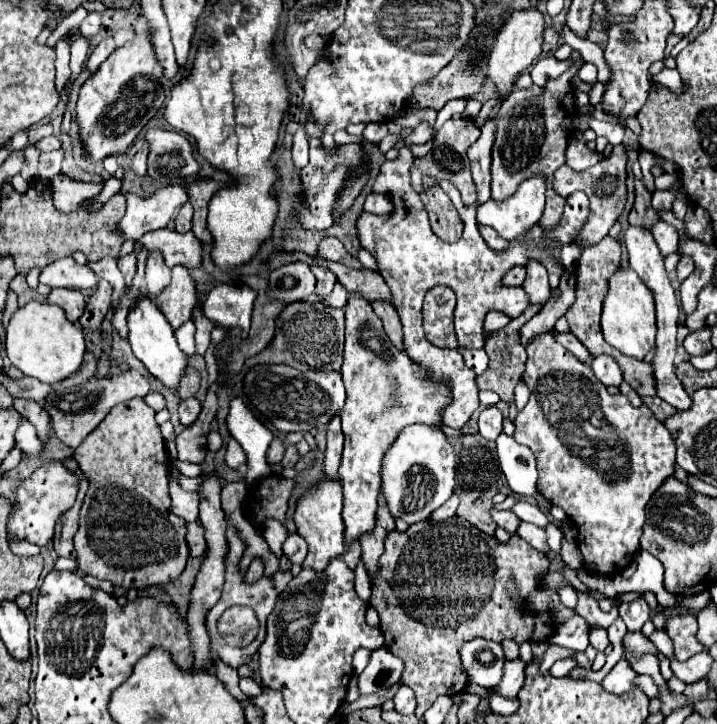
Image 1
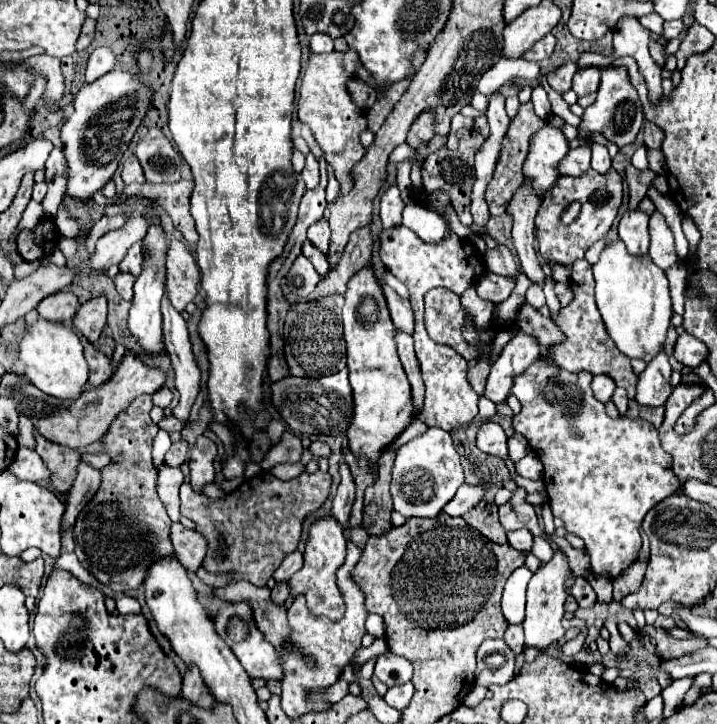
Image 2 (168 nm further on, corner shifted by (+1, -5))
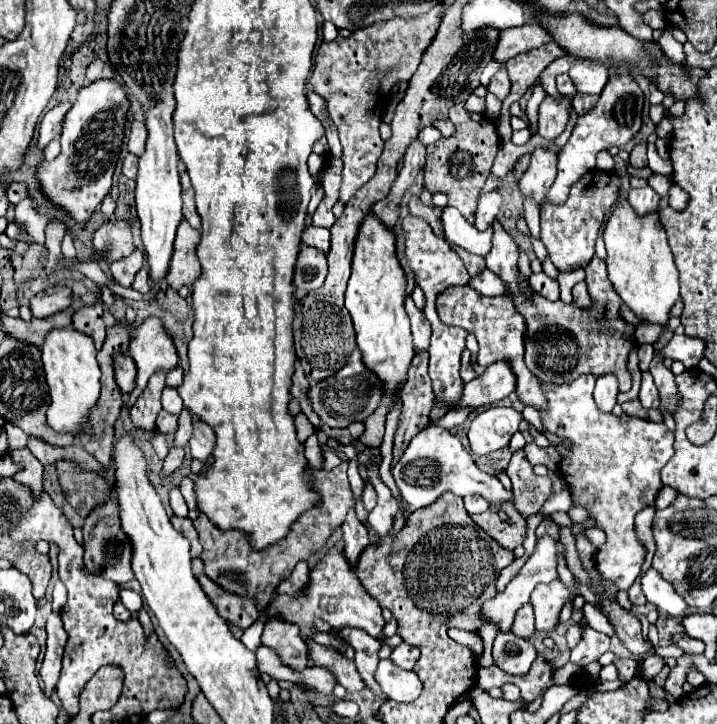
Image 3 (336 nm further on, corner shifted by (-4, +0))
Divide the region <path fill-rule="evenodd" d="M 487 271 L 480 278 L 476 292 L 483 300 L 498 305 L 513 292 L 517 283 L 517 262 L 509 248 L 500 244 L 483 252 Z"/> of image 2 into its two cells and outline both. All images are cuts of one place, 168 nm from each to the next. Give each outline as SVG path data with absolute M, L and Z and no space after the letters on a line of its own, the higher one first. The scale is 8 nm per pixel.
M503 244L495 248L486 247L486 250L483 252L483 260L485 261L487 271L493 272L493 274L512 277L520 271L517 268L517 262L513 254Z
M486 271L480 278L476 292L483 300L487 300L493 305L498 305L510 296L516 287L516 283L517 275L508 277Z

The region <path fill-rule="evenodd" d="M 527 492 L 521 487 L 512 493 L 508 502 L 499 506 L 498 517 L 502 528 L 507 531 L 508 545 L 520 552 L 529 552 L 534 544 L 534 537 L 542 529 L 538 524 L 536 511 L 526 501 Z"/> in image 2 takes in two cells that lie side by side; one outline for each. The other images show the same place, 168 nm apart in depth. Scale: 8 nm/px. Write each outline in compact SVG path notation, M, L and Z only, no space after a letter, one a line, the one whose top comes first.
M521 487L512 493L508 502L499 506L498 517L505 531L520 530L526 528L532 536L539 536L542 529L538 524L536 511L532 504L526 501L527 492Z
M520 528L520 530L515 531L509 530L506 533L508 545L511 545L515 550L527 553L532 550L534 537L532 536L532 533L529 532L529 530L526 530L526 528Z

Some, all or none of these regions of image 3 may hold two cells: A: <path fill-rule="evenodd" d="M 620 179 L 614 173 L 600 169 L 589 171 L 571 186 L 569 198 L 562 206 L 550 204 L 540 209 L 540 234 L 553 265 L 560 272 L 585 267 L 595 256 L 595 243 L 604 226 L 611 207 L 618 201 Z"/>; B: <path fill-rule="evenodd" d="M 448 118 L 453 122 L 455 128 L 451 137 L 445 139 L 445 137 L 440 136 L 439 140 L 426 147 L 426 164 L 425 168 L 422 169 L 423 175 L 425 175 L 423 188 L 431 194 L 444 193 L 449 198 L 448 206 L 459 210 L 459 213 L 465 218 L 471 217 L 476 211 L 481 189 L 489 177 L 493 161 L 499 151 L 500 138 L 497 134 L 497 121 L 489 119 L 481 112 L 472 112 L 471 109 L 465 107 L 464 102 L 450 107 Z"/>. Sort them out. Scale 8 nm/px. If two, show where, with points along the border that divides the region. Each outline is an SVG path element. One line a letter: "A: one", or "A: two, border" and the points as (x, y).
A: one
B: one

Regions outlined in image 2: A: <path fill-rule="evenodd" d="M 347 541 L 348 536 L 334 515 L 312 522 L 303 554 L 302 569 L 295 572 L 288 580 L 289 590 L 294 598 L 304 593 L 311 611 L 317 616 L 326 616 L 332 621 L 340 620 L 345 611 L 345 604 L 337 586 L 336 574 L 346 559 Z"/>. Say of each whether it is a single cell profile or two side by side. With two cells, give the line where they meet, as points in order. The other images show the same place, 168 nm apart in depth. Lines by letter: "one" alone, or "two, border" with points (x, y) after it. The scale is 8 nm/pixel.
A: one

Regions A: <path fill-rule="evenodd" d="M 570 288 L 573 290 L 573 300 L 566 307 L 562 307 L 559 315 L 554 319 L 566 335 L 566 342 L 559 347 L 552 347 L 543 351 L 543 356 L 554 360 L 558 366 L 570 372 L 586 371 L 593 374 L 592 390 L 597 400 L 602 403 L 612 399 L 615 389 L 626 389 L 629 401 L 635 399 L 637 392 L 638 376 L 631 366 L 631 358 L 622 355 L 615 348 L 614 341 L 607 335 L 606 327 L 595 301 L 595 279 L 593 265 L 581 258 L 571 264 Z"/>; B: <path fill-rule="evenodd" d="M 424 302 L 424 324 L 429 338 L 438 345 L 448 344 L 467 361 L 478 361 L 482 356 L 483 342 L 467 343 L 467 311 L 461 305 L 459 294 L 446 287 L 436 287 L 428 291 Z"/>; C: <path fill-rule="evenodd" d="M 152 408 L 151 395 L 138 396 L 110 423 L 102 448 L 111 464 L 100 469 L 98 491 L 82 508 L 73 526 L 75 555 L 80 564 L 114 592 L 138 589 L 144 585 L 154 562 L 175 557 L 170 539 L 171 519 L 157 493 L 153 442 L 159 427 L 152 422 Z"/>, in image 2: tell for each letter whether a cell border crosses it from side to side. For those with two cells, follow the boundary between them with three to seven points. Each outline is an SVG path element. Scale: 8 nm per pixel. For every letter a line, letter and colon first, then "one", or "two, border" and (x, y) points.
A: two, border (593, 375), (605, 373), (617, 387)
B: one
C: one

